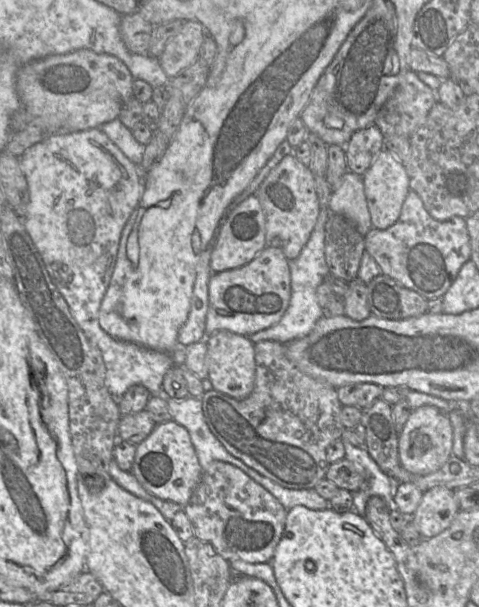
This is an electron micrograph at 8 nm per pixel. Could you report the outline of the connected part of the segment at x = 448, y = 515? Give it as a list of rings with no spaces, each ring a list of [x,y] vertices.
[[[437,486],[424,492],[413,523],[423,538],[432,538],[447,529],[459,511],[454,491]]]

